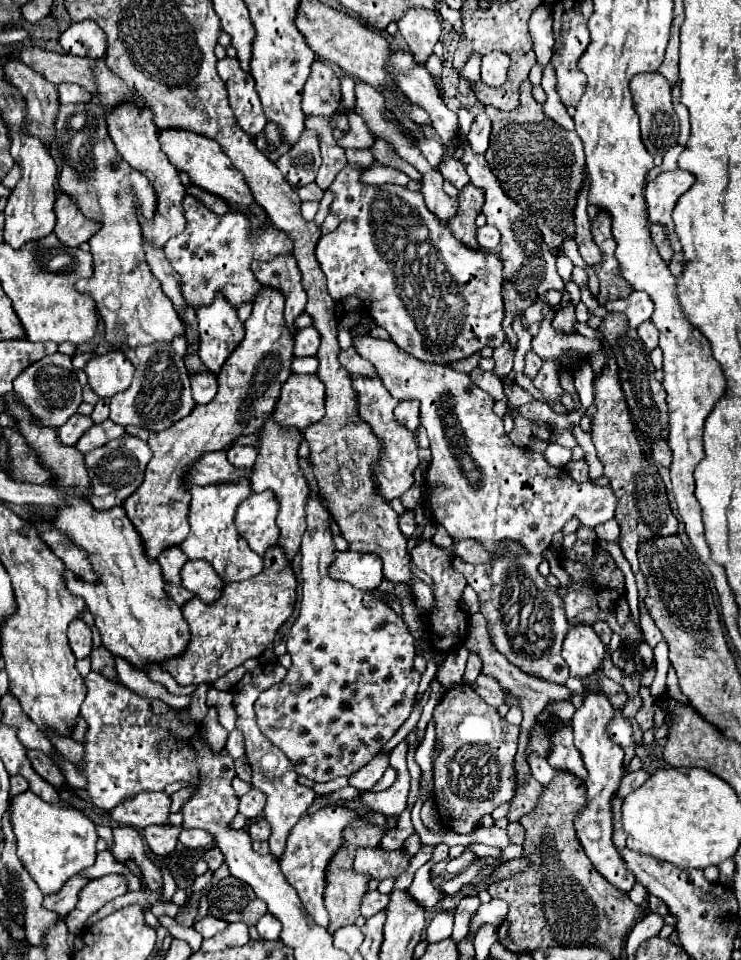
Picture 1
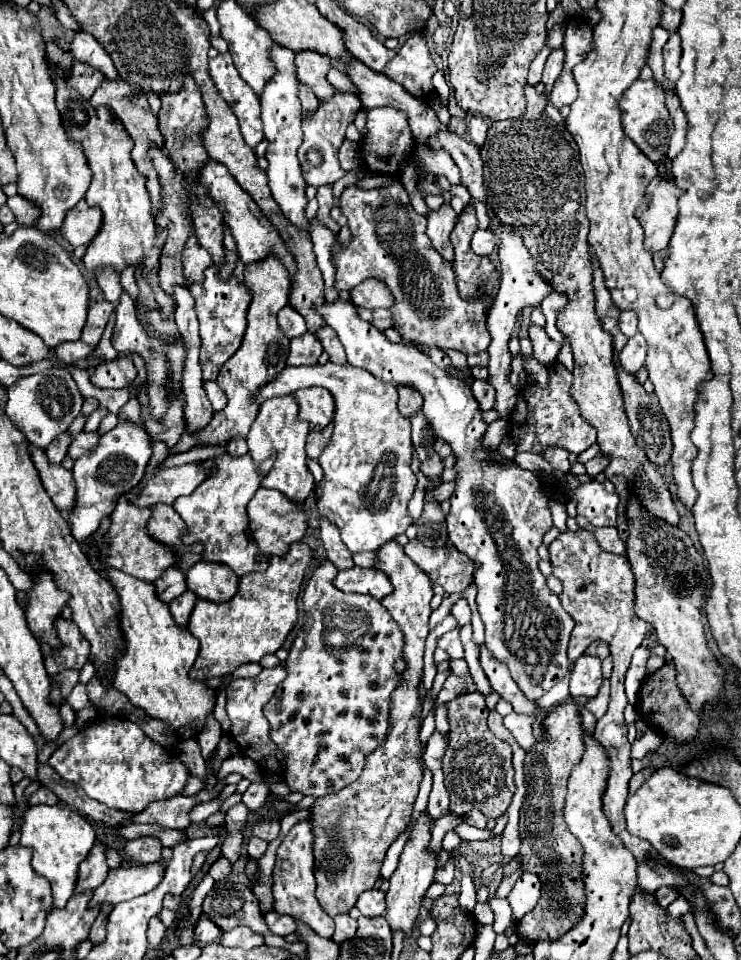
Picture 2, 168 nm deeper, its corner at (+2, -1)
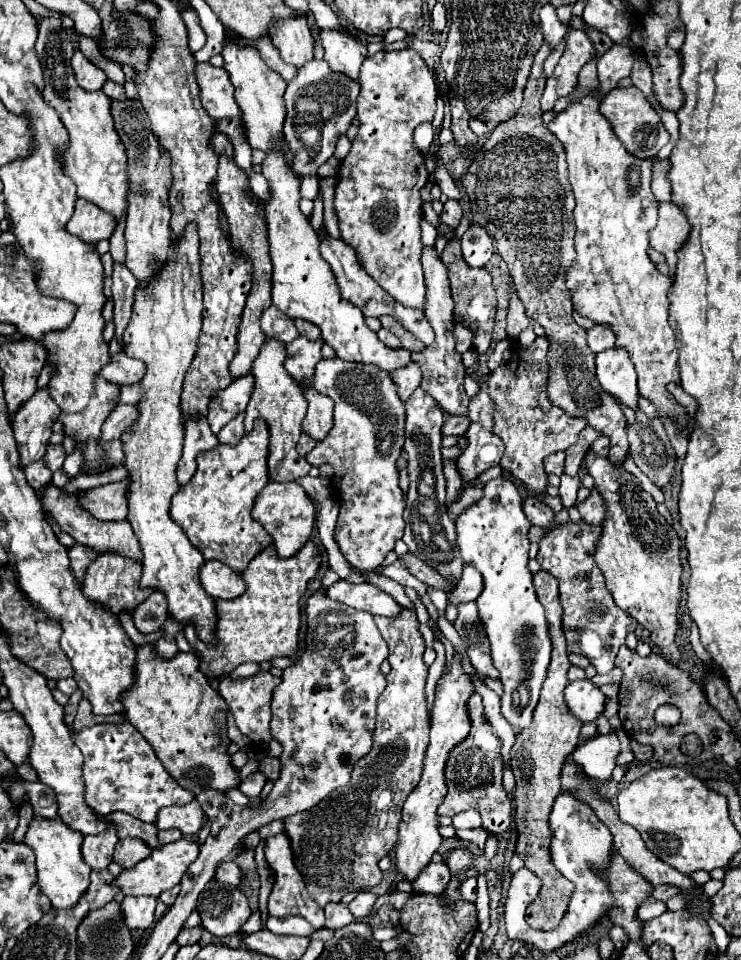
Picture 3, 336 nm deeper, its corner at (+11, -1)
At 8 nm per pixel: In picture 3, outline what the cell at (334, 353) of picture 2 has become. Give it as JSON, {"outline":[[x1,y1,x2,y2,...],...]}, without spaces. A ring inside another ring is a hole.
{"outline":[[294,320,294,324,296,324,296,328,298,328,298,332,302,336,306,336,310,340,318,340,320,338,320,330,318,330,316,324,312,324,312,322,300,322,300,320]]}

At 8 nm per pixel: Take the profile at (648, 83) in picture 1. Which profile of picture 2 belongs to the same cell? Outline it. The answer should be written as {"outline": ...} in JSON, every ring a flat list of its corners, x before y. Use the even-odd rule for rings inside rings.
{"outline":[[635,80,623,94,619,102,621,114,623,114,623,128,625,134,639,146,639,150,653,162,659,162,667,148,669,138,673,134,673,120,669,116,669,110,665,108,665,92,655,80]]}

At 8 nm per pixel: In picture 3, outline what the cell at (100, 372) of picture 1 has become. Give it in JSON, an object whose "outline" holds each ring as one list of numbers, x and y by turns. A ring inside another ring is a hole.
{"outline":[[124,352,114,354,110,364,100,370,100,376,114,384,138,384,144,378,144,362,126,356]]}

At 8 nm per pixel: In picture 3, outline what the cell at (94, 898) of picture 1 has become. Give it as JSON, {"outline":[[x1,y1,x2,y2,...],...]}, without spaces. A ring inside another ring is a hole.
{"outline":[[182,838,178,842,172,842,172,844,164,844,160,850,154,850,146,860,138,862,134,868,130,868,124,874,120,874,114,884,120,886,120,890,124,894,130,894,130,896,146,894,146,896,158,898,164,890,180,884,184,872,198,858,198,854,200,854,200,844,192,842,192,840,186,840,186,838]]}

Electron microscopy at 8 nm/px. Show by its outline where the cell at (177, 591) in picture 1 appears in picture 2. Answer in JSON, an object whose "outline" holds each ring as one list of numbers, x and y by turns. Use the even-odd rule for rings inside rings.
{"outline":[[187,590,185,594,181,594,179,598,175,598,175,600,169,604,171,614,173,614,173,618,175,618,175,622,177,622,179,626,187,626,187,620,189,620,189,614,191,614,193,606,195,606,195,600,197,600,197,596]]}

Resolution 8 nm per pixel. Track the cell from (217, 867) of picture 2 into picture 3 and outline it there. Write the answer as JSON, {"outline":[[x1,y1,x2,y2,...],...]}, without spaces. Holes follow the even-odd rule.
{"outline":[[222,862,216,868,216,880,226,882,230,886,240,886,244,876,242,876,242,870,240,870,240,866,236,862]]}

